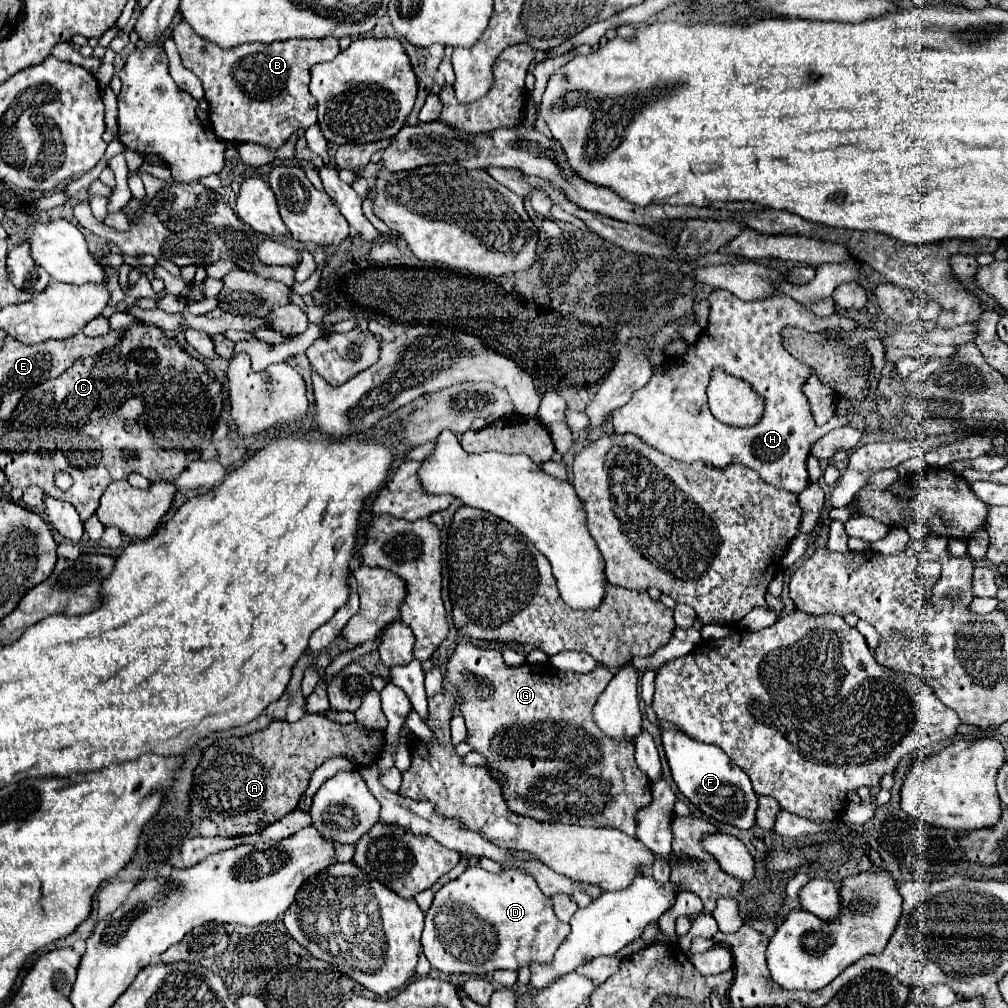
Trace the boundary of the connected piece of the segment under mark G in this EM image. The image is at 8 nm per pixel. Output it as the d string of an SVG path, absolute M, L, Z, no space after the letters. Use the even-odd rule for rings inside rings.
M464 640L456 646L448 662L448 678L454 686L458 684L462 696L460 710L468 726L468 742L474 746L476 752L484 754L498 772L508 776L508 784L502 786L502 794L512 812L530 816L538 822L562 822L600 828L612 826L630 836L636 836L636 812L652 802L648 776L640 772L634 760L632 742L628 744L626 740L612 740L610 736L604 736L600 728L596 728L596 722L592 722L592 708L612 676L614 674L602 665L587 674L558 671L550 664L522 664L516 668L508 668L500 650L482 650ZM464 670L490 680L496 688L494 694L486 700L478 698L476 688L462 678L460 672Z

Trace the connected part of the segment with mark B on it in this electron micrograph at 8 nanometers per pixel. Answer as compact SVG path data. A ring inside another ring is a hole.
M178 22L172 30L172 38L180 52L182 64L192 70L204 84L204 98L210 104L208 116L218 138L228 142L256 142L266 148L280 148L300 128L314 126L316 120L316 98L310 94L310 68L318 62L332 60L338 52L338 40L328 36L324 40L288 40L276 44L242 44L234 48L220 48L200 38L190 24Z

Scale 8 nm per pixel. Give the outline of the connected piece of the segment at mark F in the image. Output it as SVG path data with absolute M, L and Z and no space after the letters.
M664 730L662 732L664 752L674 776L678 790L706 816L732 824L740 830L750 830L756 824L756 808L758 808L758 794L752 790L750 778L744 770L740 770L722 748L712 744L698 742L682 732Z

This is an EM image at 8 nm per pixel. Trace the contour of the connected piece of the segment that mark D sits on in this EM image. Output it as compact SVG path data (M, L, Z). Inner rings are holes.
M468 866L462 876L458 876L458 878L452 880L452 882L448 882L446 886L442 886L442 888L436 892L434 902L432 902L432 906L430 906L428 914L426 914L426 926L424 926L424 932L422 932L422 952L424 952L424 956L428 958L430 966L432 966L434 970L444 972L444 974L454 974L454 972L458 972L458 974L486 974L486 972L494 972L494 970L520 970L522 966L532 964L532 962L540 962L540 964L542 964L542 962L544 962L544 964L552 962L552 956L554 956L556 948L566 940L568 932L570 932L570 926L564 924L564 922L560 922L560 920L556 918L556 914L554 914L554 910L552 910L550 898L546 898L546 896L540 892L540 888L538 888L538 884L536 884L536 880L534 880L532 876L528 876L528 874L520 872L520 870L502 870L500 874L490 874L490 872L482 870L480 866Z

